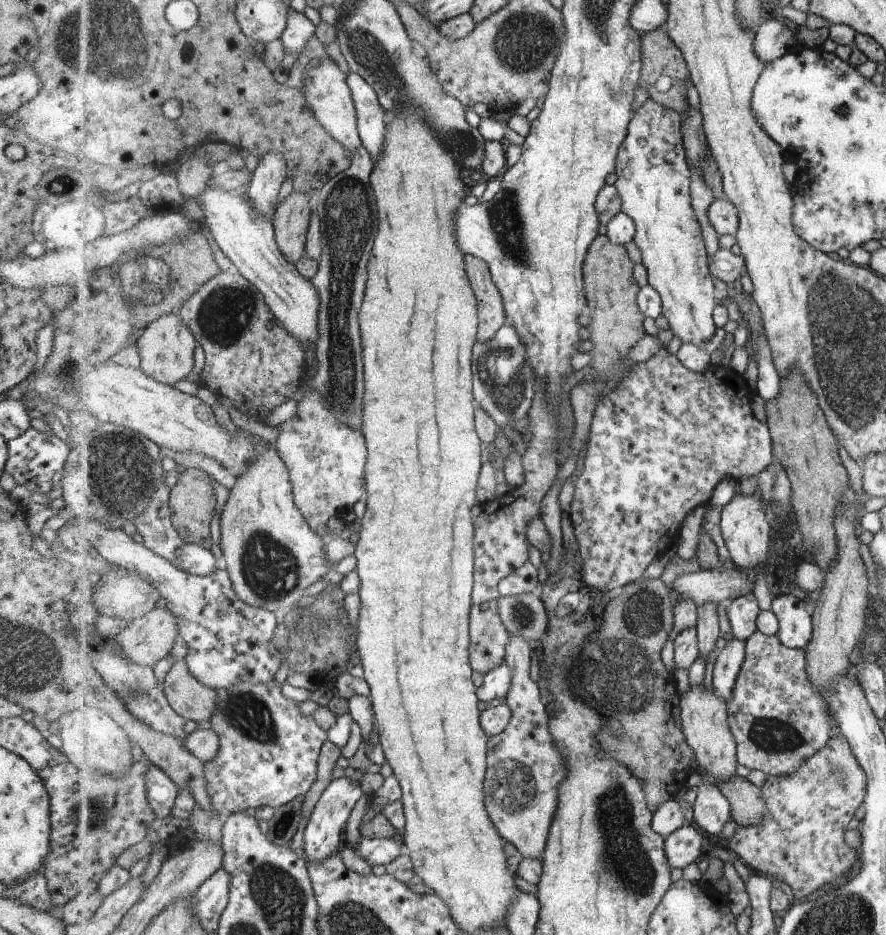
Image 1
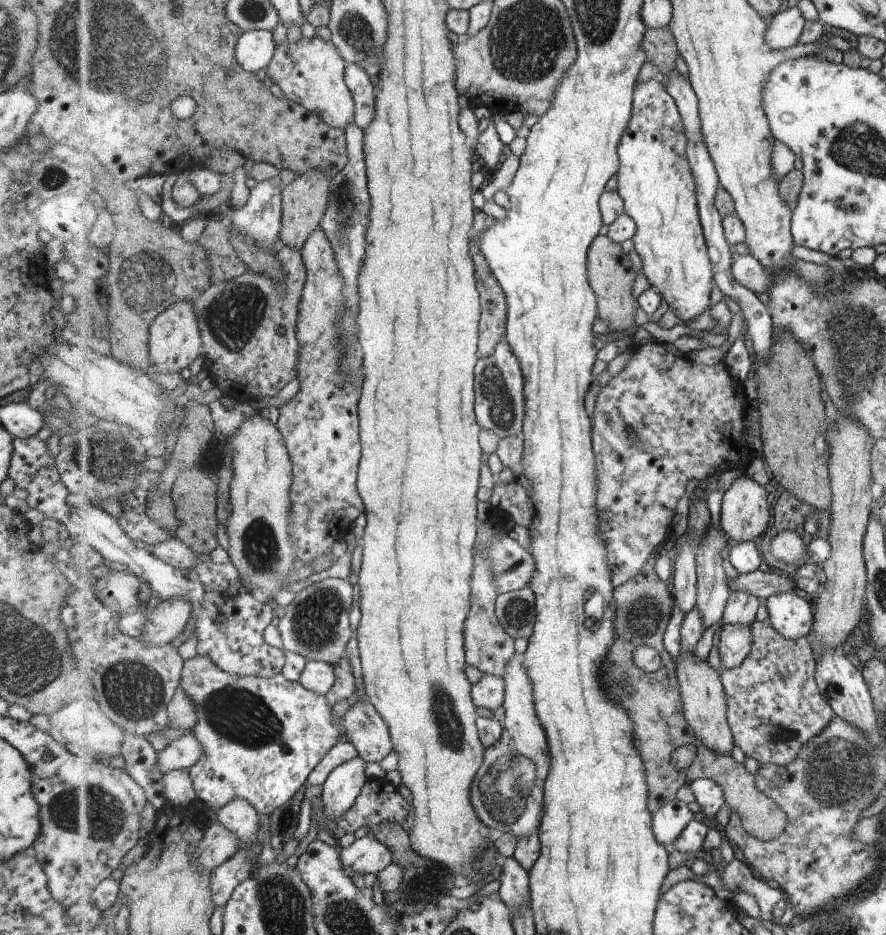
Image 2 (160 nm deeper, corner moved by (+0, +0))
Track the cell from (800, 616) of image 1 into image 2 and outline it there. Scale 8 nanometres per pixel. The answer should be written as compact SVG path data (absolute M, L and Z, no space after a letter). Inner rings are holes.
M779 593L766 600L771 624L788 639L809 636L814 627L811 604L795 593Z

